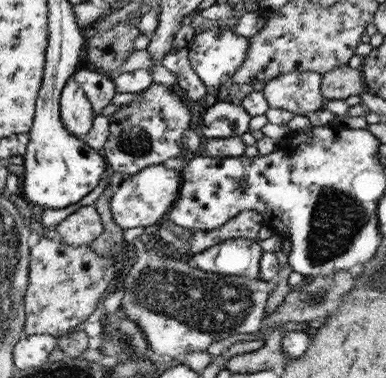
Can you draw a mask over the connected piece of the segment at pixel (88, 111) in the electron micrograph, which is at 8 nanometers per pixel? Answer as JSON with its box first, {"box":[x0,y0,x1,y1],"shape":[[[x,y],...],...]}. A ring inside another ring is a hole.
{"box":[60,75,96,140],"shape":[[[73,75],[68,79],[60,98],[60,120],[64,128],[83,140],[84,135],[92,129],[96,116],[88,97],[75,83]]]}

